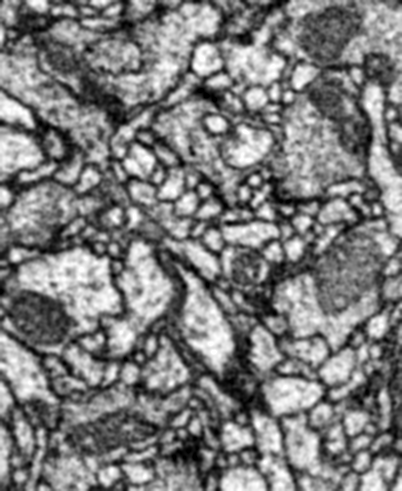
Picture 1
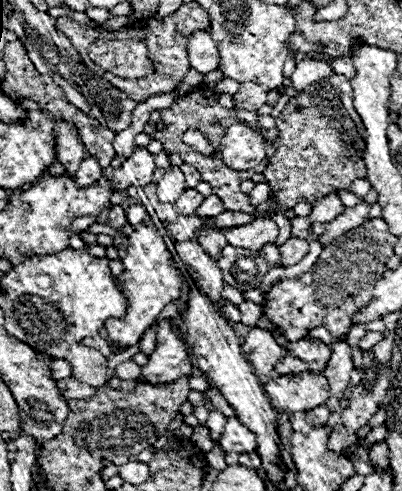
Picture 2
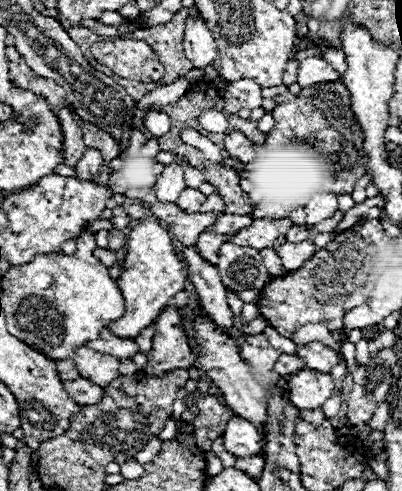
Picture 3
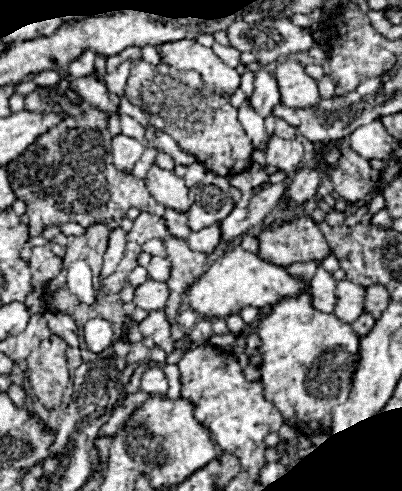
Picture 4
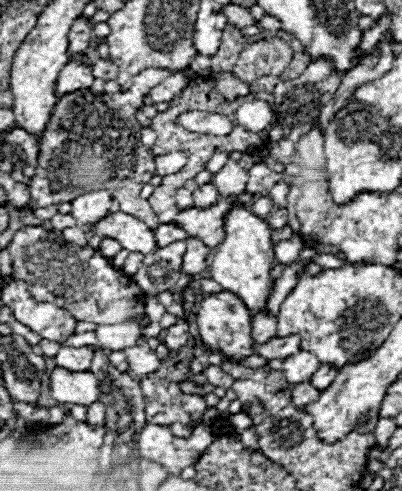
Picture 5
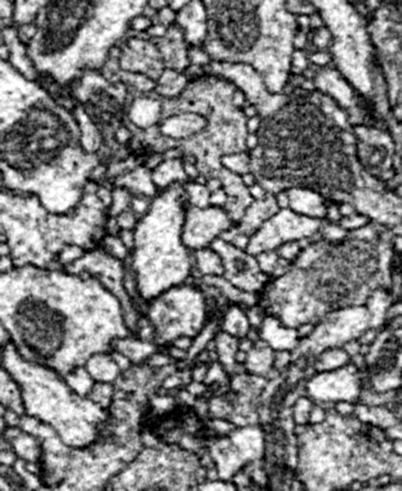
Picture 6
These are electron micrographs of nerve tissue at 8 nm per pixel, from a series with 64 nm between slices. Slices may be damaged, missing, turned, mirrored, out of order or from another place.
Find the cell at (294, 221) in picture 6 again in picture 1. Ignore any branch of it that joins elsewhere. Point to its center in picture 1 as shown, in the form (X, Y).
(253, 235)

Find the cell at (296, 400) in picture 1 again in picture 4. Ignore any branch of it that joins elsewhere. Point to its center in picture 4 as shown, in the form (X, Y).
(297, 90)

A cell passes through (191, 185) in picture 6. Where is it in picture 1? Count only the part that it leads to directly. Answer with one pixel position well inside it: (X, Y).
(189, 204)

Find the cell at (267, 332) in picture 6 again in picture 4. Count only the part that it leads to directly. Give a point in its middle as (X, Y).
(253, 122)

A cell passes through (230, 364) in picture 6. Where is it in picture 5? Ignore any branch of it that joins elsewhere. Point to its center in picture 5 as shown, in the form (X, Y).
(177, 336)

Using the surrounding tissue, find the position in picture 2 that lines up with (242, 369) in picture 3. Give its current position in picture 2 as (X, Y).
(242, 369)

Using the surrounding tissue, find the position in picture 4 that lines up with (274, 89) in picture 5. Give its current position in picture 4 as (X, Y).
(78, 368)

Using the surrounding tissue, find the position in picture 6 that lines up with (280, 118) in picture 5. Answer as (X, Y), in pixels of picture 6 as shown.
(121, 118)

